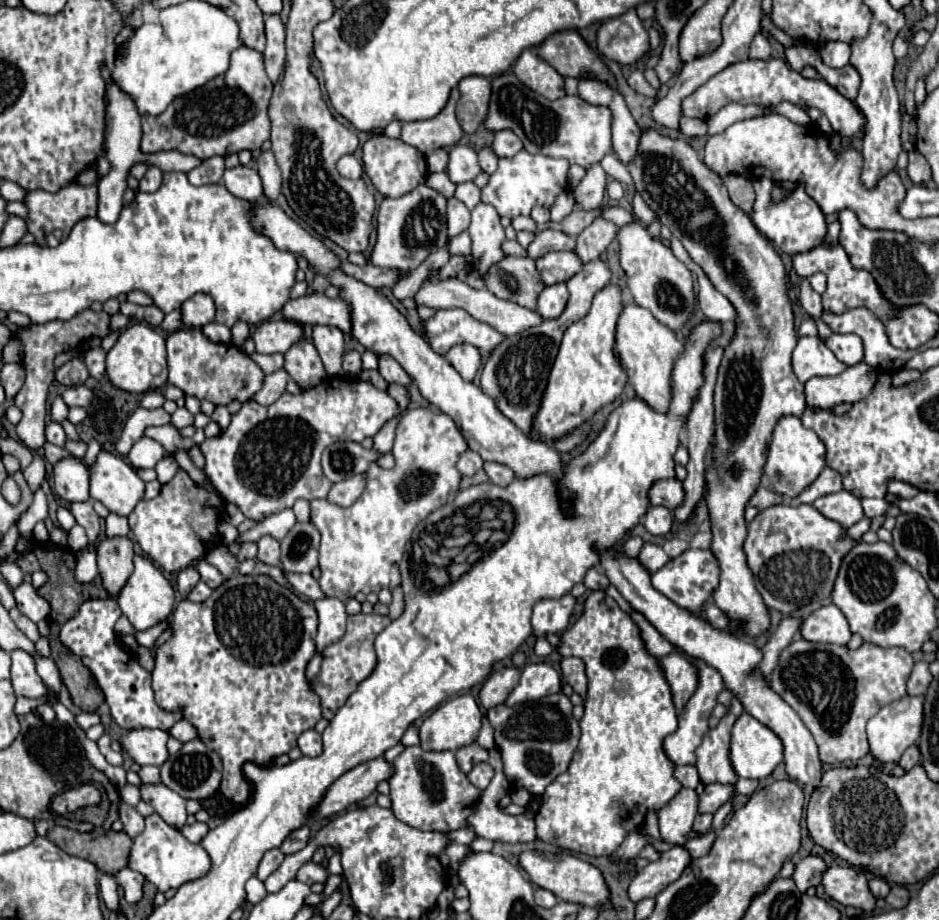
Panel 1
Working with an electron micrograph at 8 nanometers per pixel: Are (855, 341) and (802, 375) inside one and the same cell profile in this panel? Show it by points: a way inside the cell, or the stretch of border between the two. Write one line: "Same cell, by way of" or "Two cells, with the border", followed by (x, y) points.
Two cells, with the border (822, 339), (823, 344), (841, 362), (847, 364), (848, 367)

